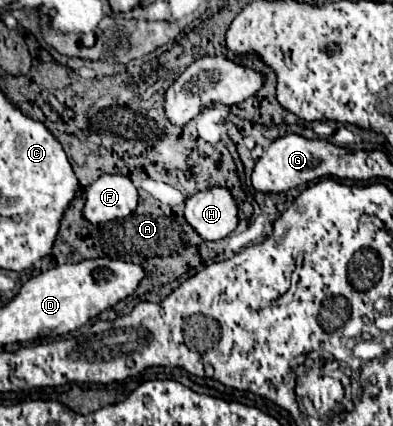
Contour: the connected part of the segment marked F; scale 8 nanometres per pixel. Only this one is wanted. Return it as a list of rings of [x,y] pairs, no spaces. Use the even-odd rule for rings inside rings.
[[[103,174],[85,192],[83,218],[101,224],[129,216],[137,208],[137,188],[127,176]]]

